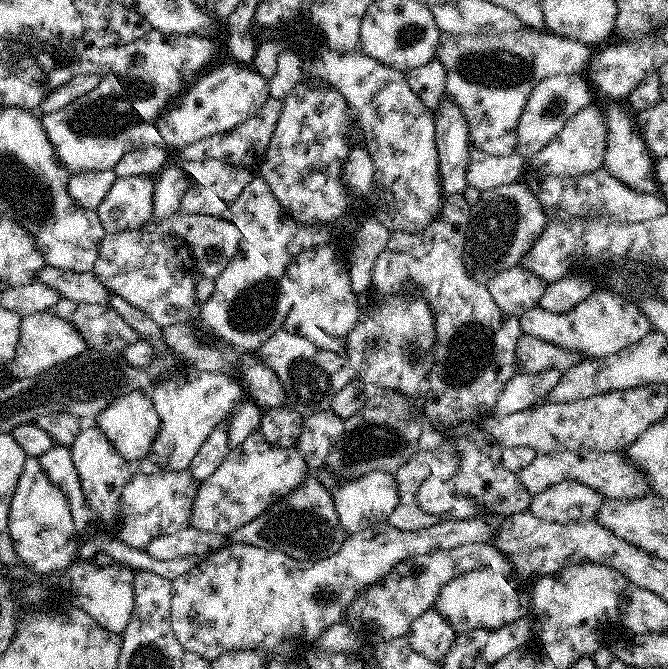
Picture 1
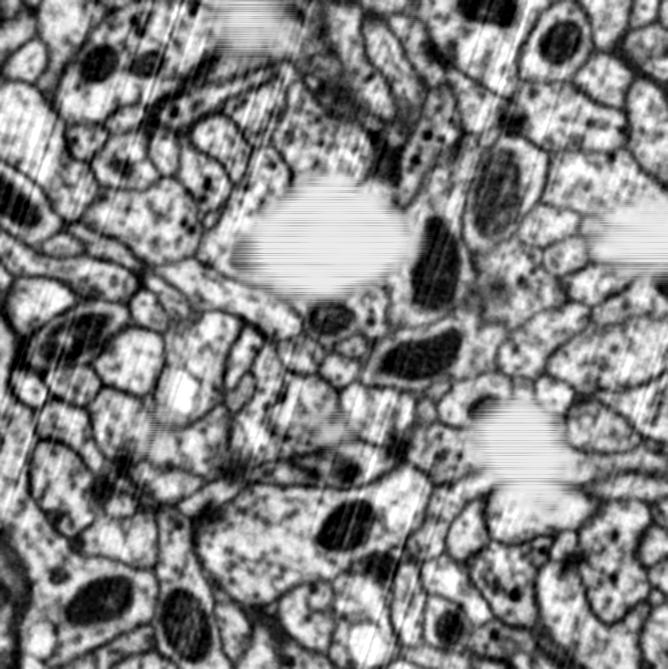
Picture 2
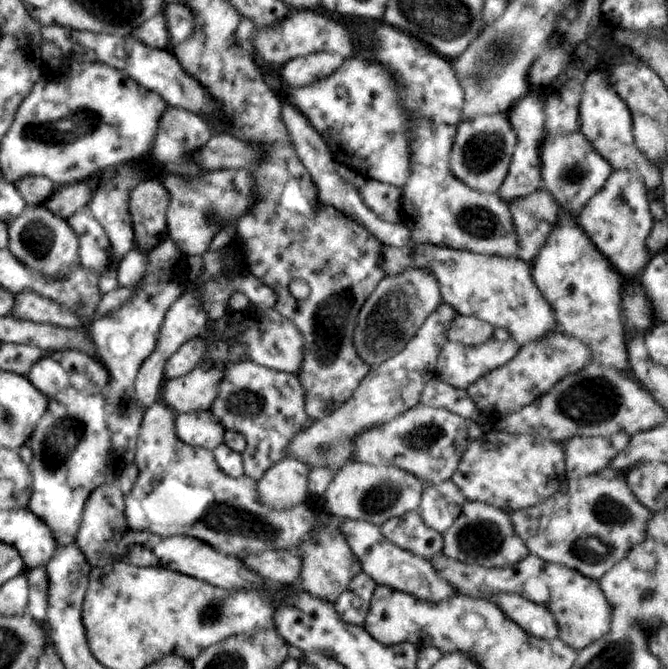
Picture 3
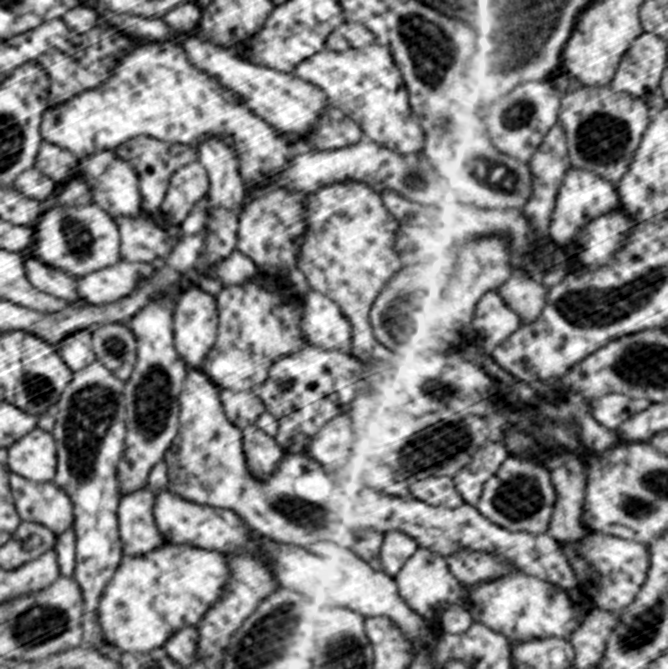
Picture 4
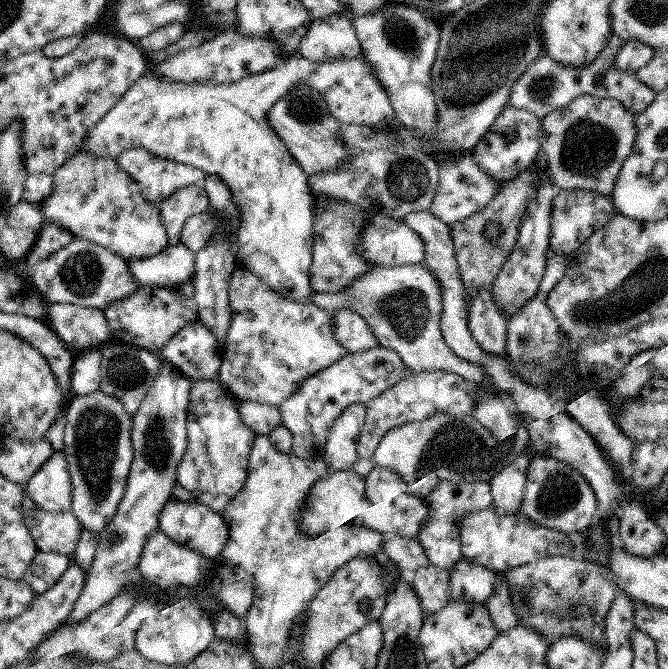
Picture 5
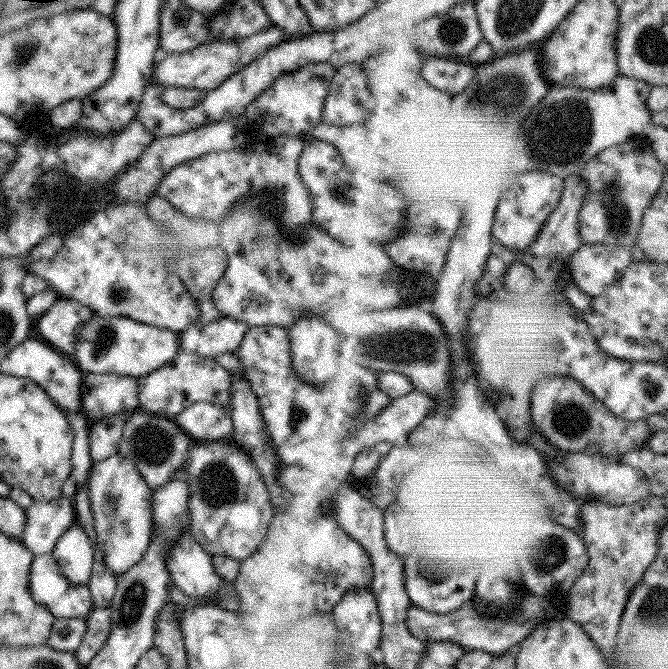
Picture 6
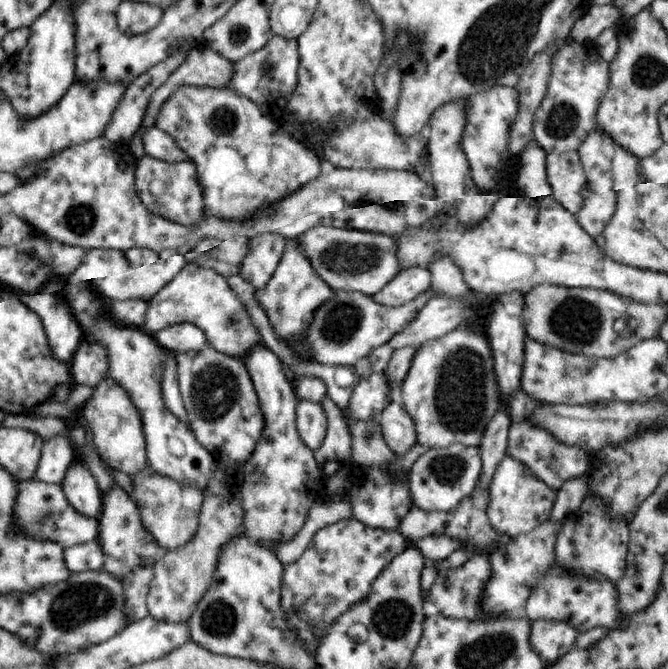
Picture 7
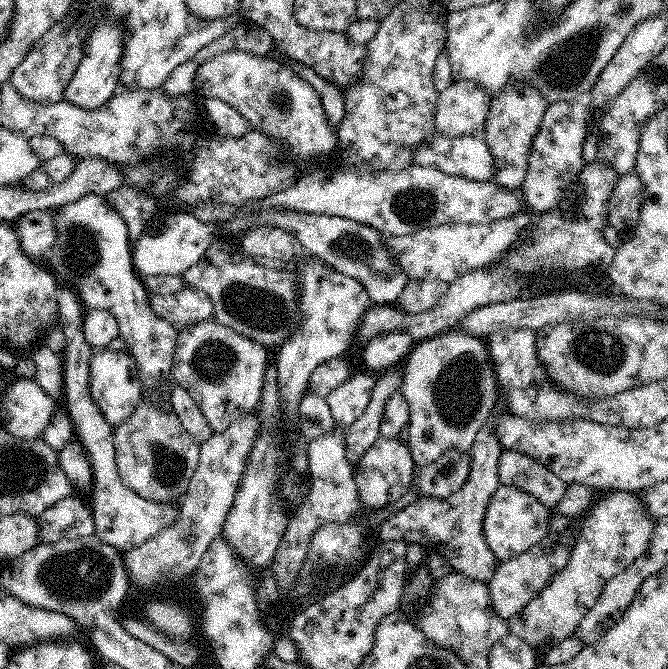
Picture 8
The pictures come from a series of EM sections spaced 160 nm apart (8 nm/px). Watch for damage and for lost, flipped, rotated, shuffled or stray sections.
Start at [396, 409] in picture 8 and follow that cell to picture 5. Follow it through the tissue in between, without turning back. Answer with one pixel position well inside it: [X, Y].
[387, 490]

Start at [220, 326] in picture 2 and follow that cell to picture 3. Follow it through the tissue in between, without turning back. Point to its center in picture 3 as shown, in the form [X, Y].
[71, 444]

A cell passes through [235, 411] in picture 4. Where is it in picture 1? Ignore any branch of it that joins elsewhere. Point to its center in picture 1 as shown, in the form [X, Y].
[282, 427]

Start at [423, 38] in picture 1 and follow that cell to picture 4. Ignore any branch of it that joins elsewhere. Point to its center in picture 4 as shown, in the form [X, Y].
[348, 36]

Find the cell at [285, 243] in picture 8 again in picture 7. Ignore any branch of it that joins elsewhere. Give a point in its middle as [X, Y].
[226, 256]

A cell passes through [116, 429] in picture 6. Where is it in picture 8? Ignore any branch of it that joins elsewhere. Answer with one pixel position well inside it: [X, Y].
[100, 328]

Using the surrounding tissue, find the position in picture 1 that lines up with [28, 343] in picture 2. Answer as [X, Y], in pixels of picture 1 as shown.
[19, 387]

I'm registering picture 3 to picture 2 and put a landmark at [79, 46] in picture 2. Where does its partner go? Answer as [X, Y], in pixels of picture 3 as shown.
[2, 105]

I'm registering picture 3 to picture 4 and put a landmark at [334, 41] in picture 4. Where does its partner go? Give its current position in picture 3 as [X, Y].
[305, 63]

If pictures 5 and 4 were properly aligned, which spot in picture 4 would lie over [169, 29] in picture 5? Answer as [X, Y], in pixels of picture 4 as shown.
[191, 12]

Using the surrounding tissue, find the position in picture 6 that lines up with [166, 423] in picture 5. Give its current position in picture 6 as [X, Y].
[185, 487]

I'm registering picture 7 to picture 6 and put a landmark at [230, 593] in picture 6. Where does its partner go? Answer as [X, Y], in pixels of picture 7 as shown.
[239, 506]

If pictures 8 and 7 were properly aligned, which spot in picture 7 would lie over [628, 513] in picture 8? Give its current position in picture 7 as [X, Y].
[640, 482]

